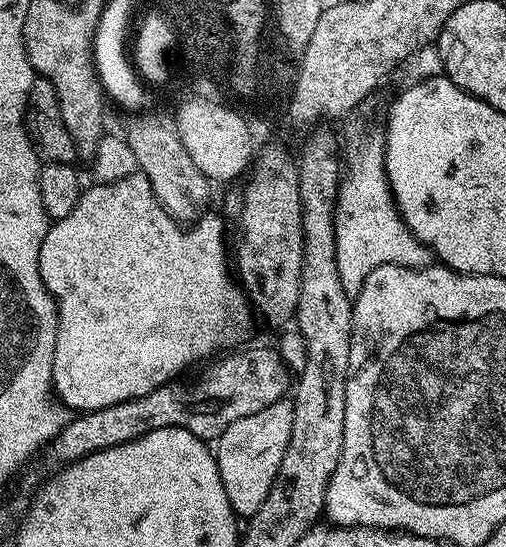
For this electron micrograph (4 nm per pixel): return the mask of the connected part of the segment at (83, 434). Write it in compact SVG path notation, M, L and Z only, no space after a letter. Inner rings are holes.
M274 348L271 349L247 349L244 353L235 353L232 357L227 357L224 361L219 361L216 365L211 365L207 370L204 371L203 374L200 375L199 378L196 379L192 385L179 385L180 383L168 383L162 385L161 387L157 387L153 391L149 391L149 395L141 395L137 399L129 399L125 403L113 403L113 407L103 407L101 409L94 409L92 413L80 412L78 415L72 416L70 420L68 420L67 425L64 427L62 431L53 438L50 443L45 446L45 454L47 453L47 461L51 465L55 465L54 467L62 467L65 465L70 465L72 461L76 461L77 459L81 459L85 455L89 455L90 453L96 453L97 451L101 451L102 449L108 449L109 447L117 447L121 443L129 443L133 439L137 439L141 435L145 435L149 431L153 431L154 429L160 429L161 427L169 427L170 425L179 425L182 429L187 429L193 435L197 435L202 439L202 441L206 441L208 443L214 442L218 439L224 431L227 430L228 425L232 425L233 423L237 423L237 419L245 419L245 415L257 415L257 411L261 411L261 407L269 407L269 403L273 403L274 401L282 401L284 400L286 391L289 389L289 381L287 385L287 373L289 374L288 366L284 365L283 360L279 357L278 352Z

